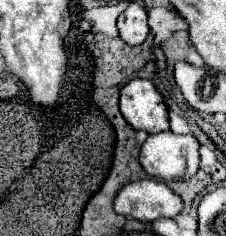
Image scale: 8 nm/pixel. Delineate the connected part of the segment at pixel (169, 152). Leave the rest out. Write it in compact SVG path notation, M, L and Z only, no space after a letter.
M174 132L150 134L148 140L140 146L138 162L142 168L164 182L168 180L186 180L190 176L190 154L194 142L194 172L198 172L198 140L192 134L178 136Z

